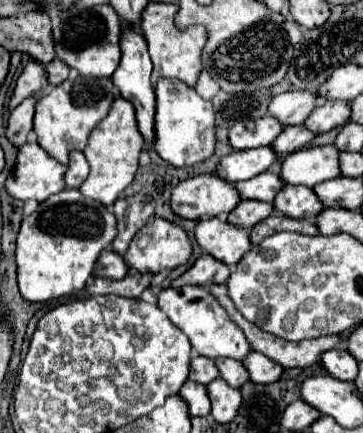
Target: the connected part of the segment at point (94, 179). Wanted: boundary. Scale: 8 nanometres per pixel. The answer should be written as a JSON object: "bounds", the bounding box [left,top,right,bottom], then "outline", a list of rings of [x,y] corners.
{"bounds":[79,97,143,205],"outline":[[[117,97],[113,101],[109,115],[97,125],[97,129],[91,131],[87,149],[83,151],[91,165],[91,173],[83,181],[79,191],[85,197],[99,201],[101,205],[113,205],[117,195],[133,181],[133,177],[137,173],[137,161],[139,161],[141,149],[143,149],[143,137],[137,129],[133,105],[129,101],[125,101],[123,97]]]}

